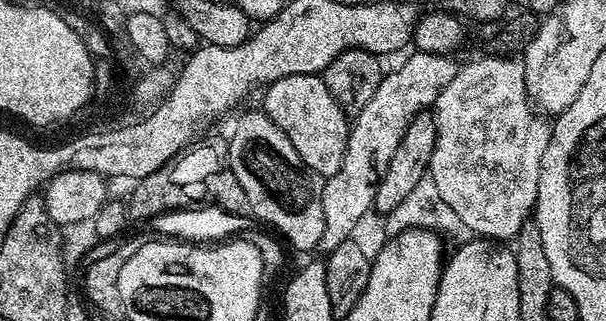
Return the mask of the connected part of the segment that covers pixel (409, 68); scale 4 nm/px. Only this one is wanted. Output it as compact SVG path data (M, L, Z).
M418 50L412 54L406 54L406 59L390 75L389 72L382 74L379 89L375 89L371 101L352 120L343 165L339 165L339 173L325 180L323 237L317 246L318 252L328 253L350 242L356 221L374 208L377 186L387 173L387 165L391 165L395 149L399 149L399 141L403 141L403 133L407 133L407 125L416 115L428 112L436 104L439 93L451 85L451 77L455 77L459 63L453 55Z

